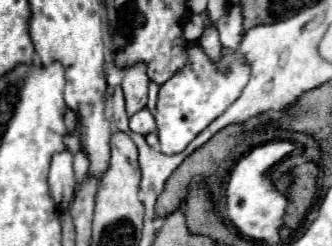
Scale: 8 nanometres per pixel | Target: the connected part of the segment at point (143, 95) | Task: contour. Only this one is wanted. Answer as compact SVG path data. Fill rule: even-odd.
M132 64L130 68L124 70L124 80L122 80L122 88L124 88L124 96L126 96L126 112L128 116L136 114L138 110L146 108L146 100L148 100L148 74L146 74L146 64Z

